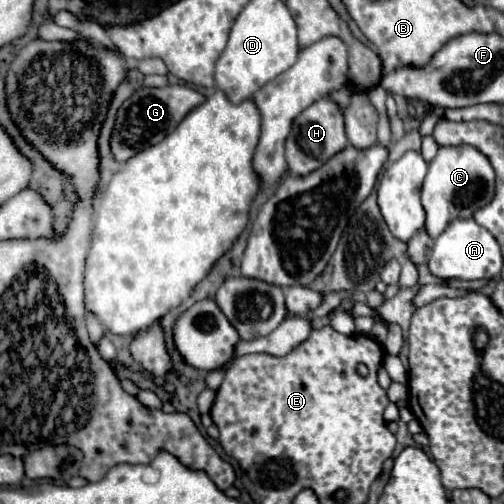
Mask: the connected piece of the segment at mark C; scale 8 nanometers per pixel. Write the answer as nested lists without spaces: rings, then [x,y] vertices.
[[[444,146],[428,166],[422,186],[422,206],[426,210],[426,232],[438,238],[454,218],[470,218],[494,194],[494,174],[488,158],[472,146]]]

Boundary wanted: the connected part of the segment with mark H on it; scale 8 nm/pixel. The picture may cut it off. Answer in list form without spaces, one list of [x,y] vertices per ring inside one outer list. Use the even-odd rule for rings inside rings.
[[[320,98],[302,114],[296,116],[292,130],[286,138],[286,162],[292,176],[308,176],[318,170],[332,156],[342,152],[348,146],[348,138],[344,132],[344,112],[332,98]]]

